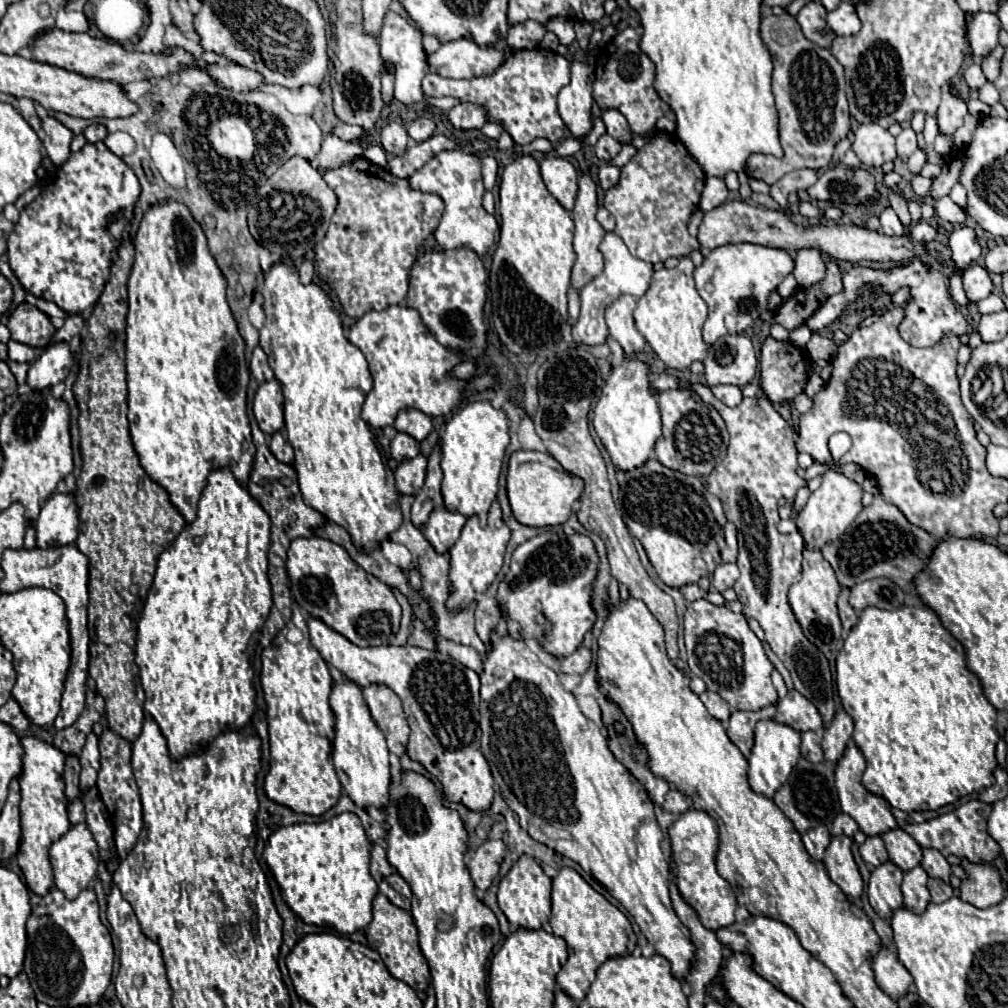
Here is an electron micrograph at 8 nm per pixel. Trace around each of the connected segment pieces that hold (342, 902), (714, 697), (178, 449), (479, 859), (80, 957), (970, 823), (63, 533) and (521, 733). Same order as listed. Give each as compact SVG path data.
M343 812L323 822L281 826L275 834L269 836L263 859L269 864L269 868L275 874L275 880L281 886L283 900L303 922L345 936L359 928L365 928L371 922L371 904L379 888L369 874L369 848L371 842L365 836L359 816L353 812Z
M707 690L707 692L701 694L701 702L705 704L707 712L709 712L713 718L717 718L717 720L721 720L723 724L727 724L727 720L729 720L729 706L727 706L727 702L725 702L719 694Z
M173 200L151 206L149 212L143 216L137 238L135 238L135 264L133 264L129 282L127 282L127 290L129 290L129 314L127 314L127 390L129 390L127 404L129 404L129 412L127 412L127 420L129 420L131 442L133 442L133 448L139 456L143 470L147 472L147 476L153 482L157 482L161 488L165 488L171 504L179 510L179 514L189 524L195 520L197 502L201 498L203 488L207 486L207 476L213 470L229 468L233 472L233 476L237 478L237 482L241 486L247 486L247 478L251 474L251 466L253 466L253 458L255 458L255 444L251 440L251 426L249 426L249 418L247 418L249 368L245 362L245 342L243 342L243 338L237 330L237 322L229 310L229 304L225 298L225 286L227 286L227 282L225 282L215 258L209 254L207 238L205 238L201 226L191 216L189 208L185 204L177 204Z
M487 840L477 848L477 852L467 862L471 878L479 890L487 890L493 878L499 874L507 846L499 840Z
M55 886L41 898L41 902L31 910L27 920L27 952L23 972L29 976L31 988L39 1002L49 1006L85 1006L97 1004L105 988L111 982L113 972L113 944L109 930L99 920L99 904L93 890L83 890L75 900L67 900Z
M969 800L957 810L931 818L923 824L905 824L903 830L911 834L911 838L921 848L935 848L943 856L955 854L959 858L967 858L969 862L993 862L999 854L999 844L989 836L987 832L987 818L991 814L991 804L985 804L981 800Z
M51 494L37 518L37 546L65 546L77 538L79 510L73 494Z
M505 634L493 642L491 650L483 658L483 674L479 674L479 678L479 724L483 730L481 750L505 802L519 816L521 828L527 830L537 842L579 862L585 872L593 874L593 878L597 878L607 892L627 908L643 936L655 946L657 954L665 956L673 964L673 976L677 980L685 980L687 970L691 970L691 958L695 958L695 944L671 906L671 868L661 850L665 834L655 820L653 802L649 800L645 788L613 756L601 728L579 710L575 696L561 686L557 672L545 666L521 638Z

